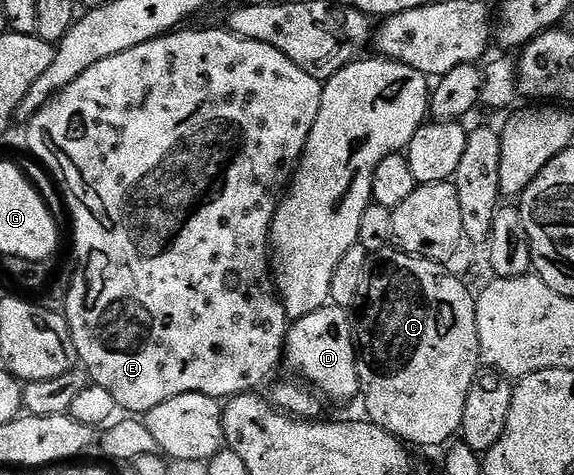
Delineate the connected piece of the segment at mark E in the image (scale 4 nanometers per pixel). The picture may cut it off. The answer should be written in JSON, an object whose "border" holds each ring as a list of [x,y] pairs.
{"border":[[[179,28],[169,34],[163,34],[160,38],[140,44],[136,48],[128,48],[128,52],[108,56],[104,60],[100,60],[100,64],[92,64],[92,68],[88,68],[88,72],[76,76],[76,80],[72,80],[72,84],[68,84],[68,88],[64,88],[49,102],[44,103],[38,110],[37,116],[25,123],[26,146],[46,165],[47,172],[58,181],[58,186],[62,189],[62,198],[66,201],[67,208],[70,209],[71,220],[74,221],[74,254],[78,257],[78,262],[76,261],[74,266],[74,279],[72,288],[68,292],[64,313],[68,328],[72,332],[77,361],[84,367],[89,381],[100,388],[108,388],[115,407],[130,416],[144,416],[149,410],[156,408],[156,404],[164,404],[164,400],[172,400],[172,396],[203,394],[209,398],[229,400],[235,398],[237,394],[249,394],[259,389],[258,385],[277,368],[278,362],[280,366],[284,358],[288,319],[286,310],[282,307],[282,299],[278,297],[278,291],[274,285],[270,225],[274,223],[274,213],[278,211],[278,203],[282,201],[284,191],[289,187],[290,179],[293,178],[294,171],[298,168],[298,162],[302,159],[302,153],[306,151],[308,136],[312,132],[312,124],[316,124],[316,112],[320,112],[320,100],[322,99],[323,83],[317,78],[308,76],[308,72],[304,72],[296,64],[292,64],[292,60],[288,60],[288,56],[284,56],[284,52],[263,42],[236,36],[226,28],[222,28],[222,30],[186,29],[190,28]]]}

